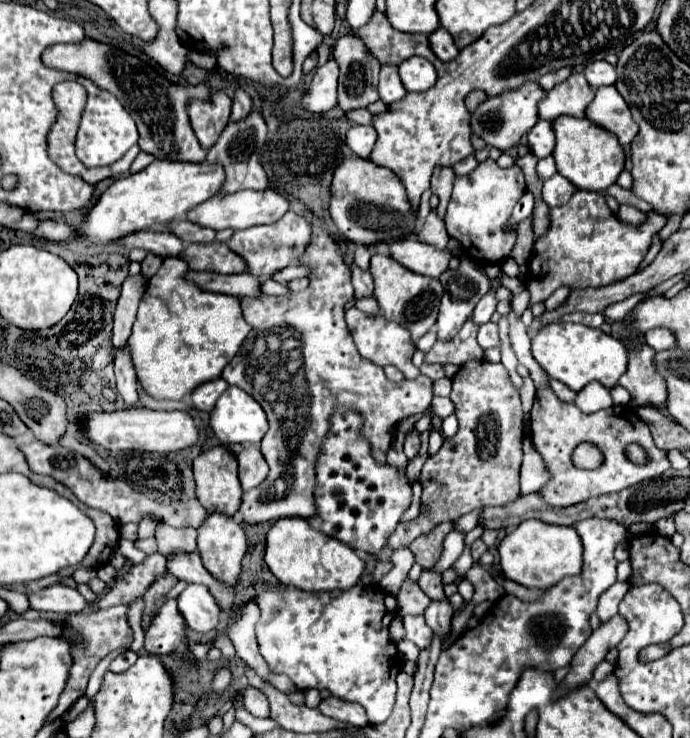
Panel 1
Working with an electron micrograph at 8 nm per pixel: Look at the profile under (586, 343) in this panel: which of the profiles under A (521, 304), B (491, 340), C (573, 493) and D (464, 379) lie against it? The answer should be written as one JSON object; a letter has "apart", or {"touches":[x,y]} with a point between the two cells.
{"A":"apart","B":"apart","C":{"touches":[537,361]},"D":"apart"}

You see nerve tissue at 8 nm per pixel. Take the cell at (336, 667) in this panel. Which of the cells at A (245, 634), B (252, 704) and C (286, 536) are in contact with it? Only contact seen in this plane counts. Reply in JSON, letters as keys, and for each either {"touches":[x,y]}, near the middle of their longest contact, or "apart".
{"A":{"touches":[263,656]},"B":"apart","C":{"touches":[320,590]}}

